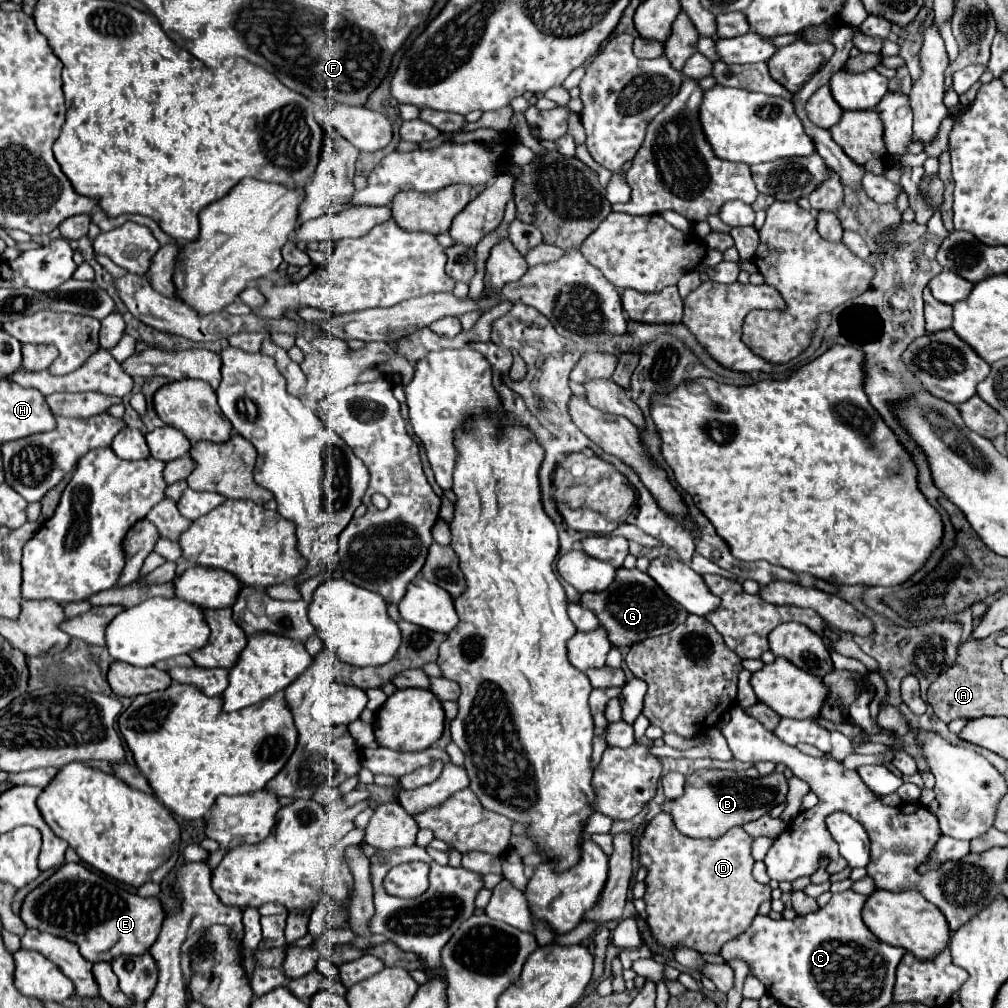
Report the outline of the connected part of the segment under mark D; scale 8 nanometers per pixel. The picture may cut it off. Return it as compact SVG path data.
M658 814L654 820L646 824L644 836L640 840L640 864L648 868L646 878L646 924L654 940L668 952L676 946L692 948L700 954L720 952L724 942L732 940L736 934L742 934L752 918L758 914L758 906L770 898L770 886L762 886L752 878L755 863L751 854L752 838L742 828L732 828L724 836L716 840L698 840L678 834L676 826L672 826L670 814Z

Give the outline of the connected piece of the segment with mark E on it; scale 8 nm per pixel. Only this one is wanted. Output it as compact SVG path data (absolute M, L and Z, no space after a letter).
M64 864L22 902L20 918L28 930L48 932L80 948L80 954L96 962L112 962L116 956L144 954L158 938L164 912L158 898L140 898L120 886L120 882L96 874L82 864Z

